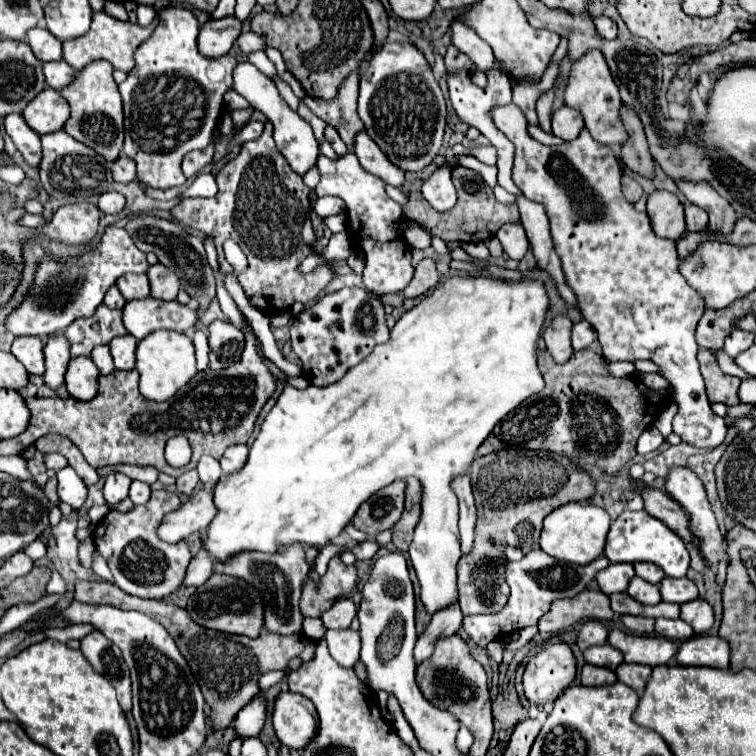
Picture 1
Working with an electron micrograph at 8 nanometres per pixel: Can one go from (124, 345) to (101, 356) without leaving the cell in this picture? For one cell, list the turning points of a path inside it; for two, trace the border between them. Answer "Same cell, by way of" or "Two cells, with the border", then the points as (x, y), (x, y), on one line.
Two cells, with the border (108, 345), (110, 347), (110, 352), (114, 361), (115, 369)

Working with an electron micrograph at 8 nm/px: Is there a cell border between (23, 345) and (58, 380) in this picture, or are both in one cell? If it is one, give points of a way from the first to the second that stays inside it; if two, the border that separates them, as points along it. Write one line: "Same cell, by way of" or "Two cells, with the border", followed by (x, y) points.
Two cells, with the border (43, 376), (45, 372), (45, 356), (43, 353), (44, 338)

